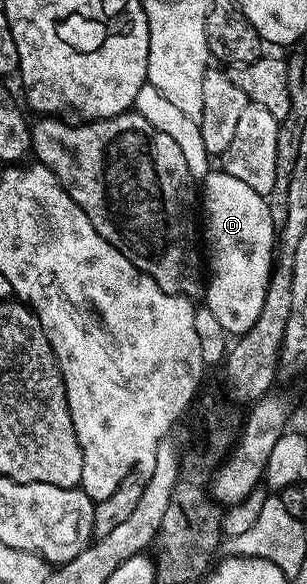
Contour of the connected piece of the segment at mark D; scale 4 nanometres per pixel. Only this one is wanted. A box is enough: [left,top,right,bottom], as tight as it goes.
[200,171,276,334]

